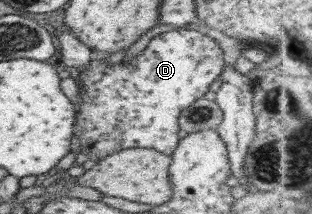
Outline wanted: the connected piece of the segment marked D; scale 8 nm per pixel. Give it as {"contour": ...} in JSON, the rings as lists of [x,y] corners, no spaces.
{"contour":[[[182,27],[154,36],[128,64],[123,61],[106,64],[104,60],[108,53],[91,50],[90,64],[76,76],[76,82],[72,82],[78,86],[80,98],[74,124],[74,140],[78,142],[76,145],[80,153],[86,154],[90,160],[99,160],[120,150],[140,148],[170,156],[179,142],[175,136],[179,130],[178,115],[191,102],[202,98],[210,84],[219,78],[225,67],[223,55],[223,50],[214,40],[196,30]]]}

